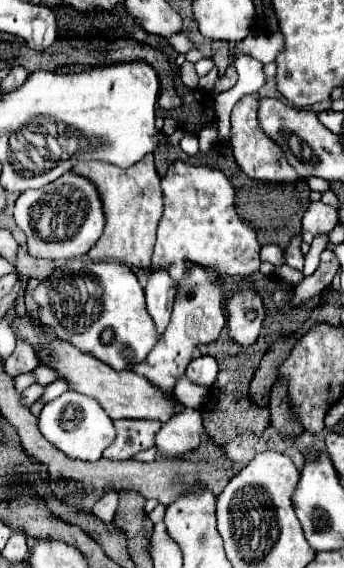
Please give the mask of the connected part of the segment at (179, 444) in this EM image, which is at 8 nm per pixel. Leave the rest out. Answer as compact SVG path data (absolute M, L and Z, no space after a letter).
M186 408L184 412L174 414L156 434L158 458L178 458L194 450L200 444L202 432L204 426L198 410Z

